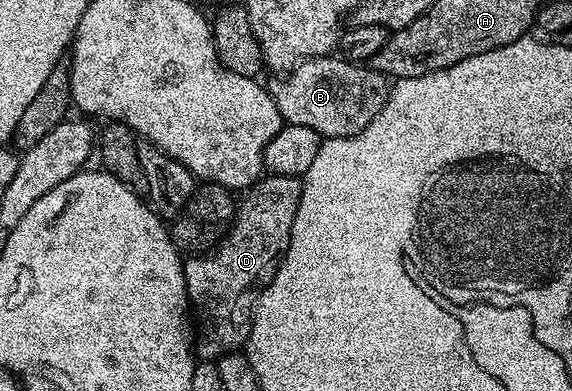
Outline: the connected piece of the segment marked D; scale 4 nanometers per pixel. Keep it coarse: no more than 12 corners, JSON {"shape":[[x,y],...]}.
{"shape":[[267,174],[184,263],[196,355],[245,348],[290,244],[302,179]]}

